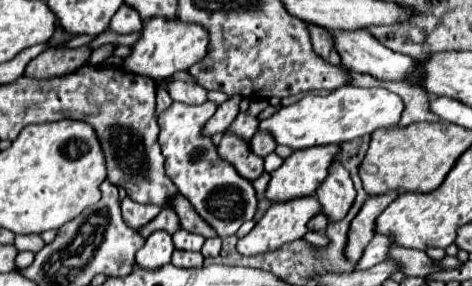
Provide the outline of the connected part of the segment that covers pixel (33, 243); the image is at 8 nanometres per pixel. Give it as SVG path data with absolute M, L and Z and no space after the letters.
M18 234L16 236L16 248L18 250L38 252L42 246L44 246L44 240L40 238L40 234Z

